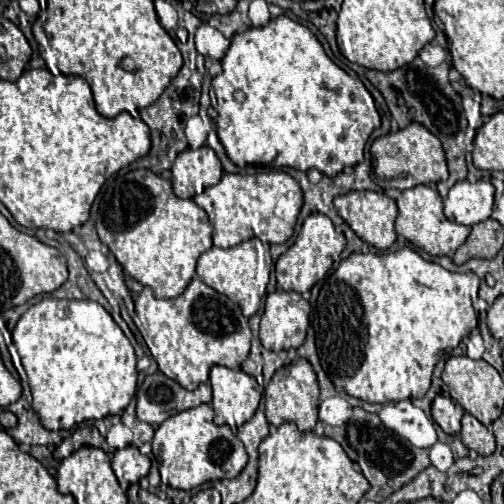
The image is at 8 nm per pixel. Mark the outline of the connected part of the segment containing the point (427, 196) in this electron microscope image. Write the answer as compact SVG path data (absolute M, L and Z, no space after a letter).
M415 186L411 190L401 192L401 196L397 198L397 208L399 208L399 216L395 220L397 234L401 234L405 240L409 240L411 244L425 250L431 256L451 256L461 244L465 244L469 236L467 226L449 222L443 216L443 200L433 186Z

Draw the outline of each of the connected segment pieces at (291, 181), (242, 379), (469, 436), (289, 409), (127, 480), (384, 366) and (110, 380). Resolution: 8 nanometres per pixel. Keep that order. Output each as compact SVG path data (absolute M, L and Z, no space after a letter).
M263 170L255 175L248 174L229 174L224 173L223 178L215 184L209 186L201 196L195 196L195 203L201 208L207 210L207 214L213 214L211 222L213 222L213 244L219 248L231 248L237 246L245 240L251 240L253 236L263 238L269 244L283 244L291 238L295 224L297 224L297 216L303 206L303 192L301 186L295 178L291 178L287 172L282 170Z
M213 366L209 382L213 386L211 406L217 424L225 424L225 416L233 416L237 426L253 418L261 402L261 388L253 376L239 368L231 370L225 366Z
M471 414L463 416L463 428L461 428L463 444L469 450L475 450L481 456L489 456L495 452L495 436L491 430L487 430L477 418Z
M303 358L279 368L265 388L265 414L269 424L275 428L279 428L283 422L295 422L301 432L311 432L319 422L317 404L319 404L317 376L311 364Z
M127 446L127 448L115 450L111 466L113 466L113 472L115 472L121 488L127 490L131 484L135 484L143 476L147 476L151 460L149 460L149 456L141 454L135 446Z
M411 248L383 256L355 252L325 280L313 306L313 330L321 366L339 390L365 402L385 404L423 398L439 358L455 350L477 326L471 300L478 297L479 287L480 279L473 272L449 272L439 264L423 260Z
M45 298L19 318L13 344L29 378L33 410L47 430L69 430L85 420L121 414L135 394L133 346L97 302Z

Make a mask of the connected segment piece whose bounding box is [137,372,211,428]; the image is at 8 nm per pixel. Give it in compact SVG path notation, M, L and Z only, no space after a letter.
M161 372L147 376L137 392L137 418L157 428L169 416L211 402L211 386L201 384L189 392Z

